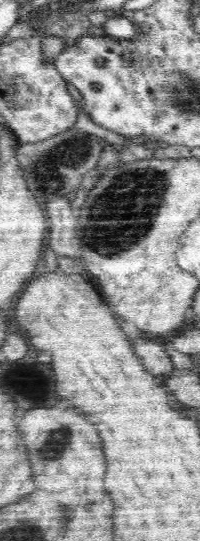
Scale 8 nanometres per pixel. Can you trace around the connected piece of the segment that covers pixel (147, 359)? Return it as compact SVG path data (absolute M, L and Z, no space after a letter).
M139 337L131 340L135 340L133 343L135 344L135 354L143 359L142 363L145 365L145 369L149 373L157 375L157 379L161 382L169 379L169 375L175 367L169 354L165 352L165 347L155 341L141 341Z

